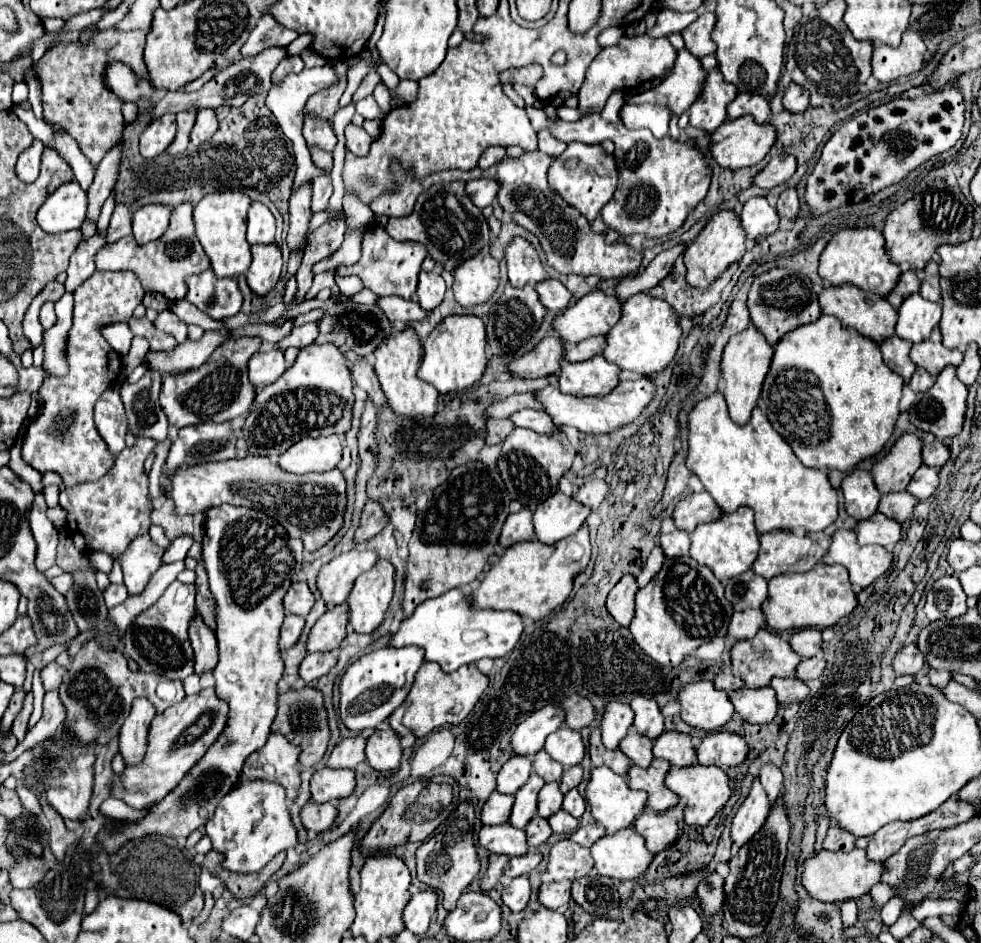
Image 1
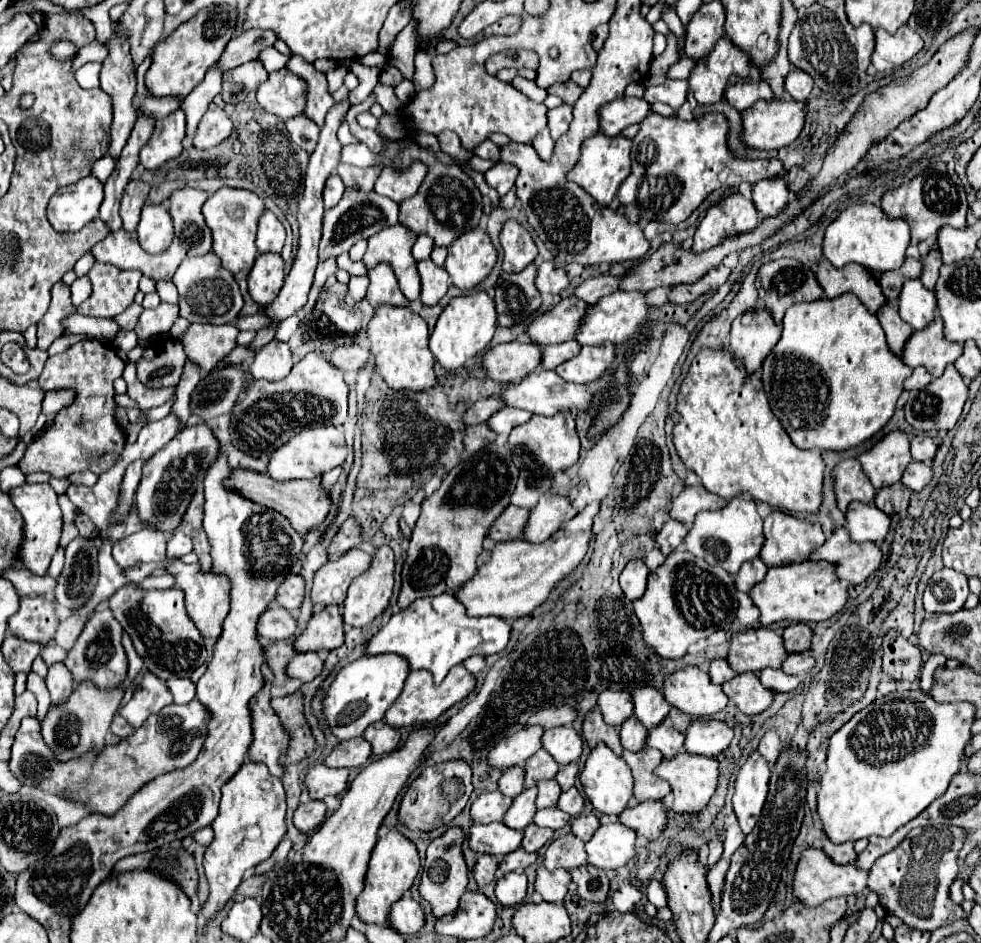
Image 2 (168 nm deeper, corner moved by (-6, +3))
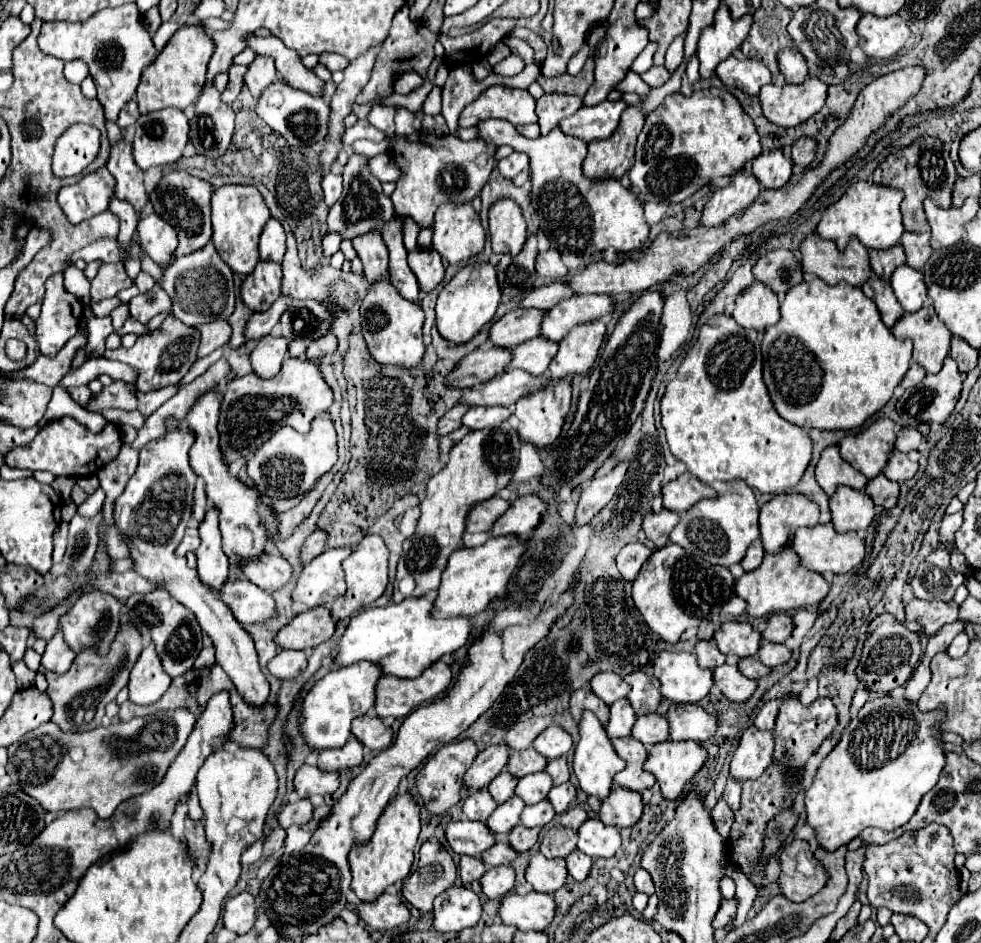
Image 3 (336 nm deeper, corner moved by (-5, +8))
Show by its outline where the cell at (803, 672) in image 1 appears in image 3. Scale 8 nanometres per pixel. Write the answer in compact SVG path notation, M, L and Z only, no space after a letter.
M762 642L762 648L758 650L758 658L762 660L762 664L766 666L780 666L786 664L792 658L792 652L784 646L784 644L770 644L770 642Z

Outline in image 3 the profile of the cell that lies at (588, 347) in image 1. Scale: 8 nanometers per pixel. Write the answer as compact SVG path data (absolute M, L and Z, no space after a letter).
M534 338L524 344L518 344L518 348L512 350L512 362L508 368L520 368L534 376L540 376L548 370L550 360L556 356L558 342L550 342L548 338Z

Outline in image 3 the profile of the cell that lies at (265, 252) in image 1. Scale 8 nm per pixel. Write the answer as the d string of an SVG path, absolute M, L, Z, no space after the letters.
M260 260L252 274L246 276L240 288L240 296L244 304L252 312L262 312L270 308L270 304L280 296L280 280L282 266L278 262Z

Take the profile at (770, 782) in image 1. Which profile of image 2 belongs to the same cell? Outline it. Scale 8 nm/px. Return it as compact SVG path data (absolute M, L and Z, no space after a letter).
M769 729L769 731L761 737L757 751L773 765L773 761L777 761L777 757L779 757L781 747L783 747L783 745L781 745L781 741L779 741L777 731L775 731L775 729Z

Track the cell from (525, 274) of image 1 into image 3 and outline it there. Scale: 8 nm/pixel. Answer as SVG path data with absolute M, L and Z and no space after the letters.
M500 200L490 208L490 242L494 254L518 256L528 240L524 216L516 202Z

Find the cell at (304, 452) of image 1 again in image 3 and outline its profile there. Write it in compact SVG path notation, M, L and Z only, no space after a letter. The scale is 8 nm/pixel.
M318 416L312 420L312 430L308 434L300 434L294 428L280 428L256 454L248 460L248 476L262 488L264 496L270 498L292 498L300 492L306 492L316 484L320 476L324 476L338 462L338 446L336 446L336 430L330 418Z

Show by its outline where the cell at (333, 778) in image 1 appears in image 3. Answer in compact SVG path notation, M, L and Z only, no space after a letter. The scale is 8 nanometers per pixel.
M302 764L296 772L294 778L294 786L300 798L310 798L314 794L334 794L340 786L338 780L338 772L324 772L318 766L310 766L310 764Z

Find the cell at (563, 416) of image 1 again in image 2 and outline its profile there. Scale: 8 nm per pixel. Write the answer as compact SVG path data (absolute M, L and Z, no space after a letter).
M533 371L527 377L523 377L519 383L511 383L505 389L501 389L497 393L497 397L501 401L505 401L505 405L509 407L517 407L517 409L525 409L529 413L543 413L547 417L555 415L555 411L573 411L573 413L581 413L589 409L591 403L591 393L587 391L585 385L575 385L575 383L565 383L555 371Z

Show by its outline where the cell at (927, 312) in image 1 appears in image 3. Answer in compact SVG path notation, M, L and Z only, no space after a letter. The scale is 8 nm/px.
M906 264L898 270L894 270L890 286L892 286L898 302L902 304L902 308L910 314L918 312L928 300L922 272L914 272L914 268L910 268Z

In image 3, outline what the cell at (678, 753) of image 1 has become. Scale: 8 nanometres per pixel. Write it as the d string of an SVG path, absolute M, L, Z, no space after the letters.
M650 714L650 716L638 716L634 724L632 736L640 740L644 746L654 746L660 742L666 742L670 738L670 726L668 720L660 714Z

